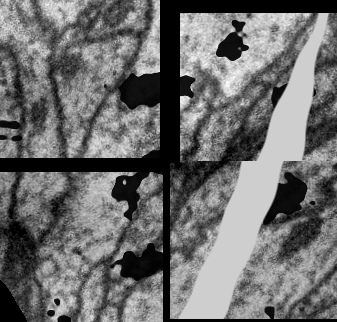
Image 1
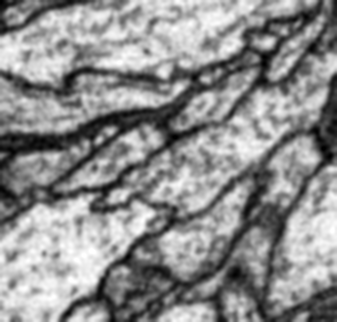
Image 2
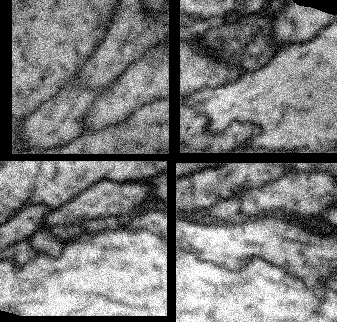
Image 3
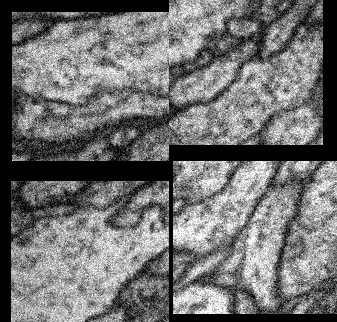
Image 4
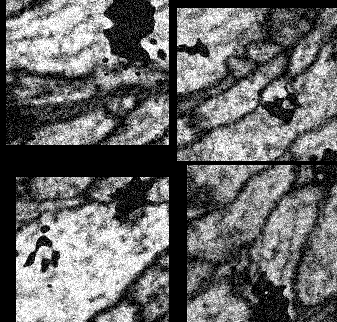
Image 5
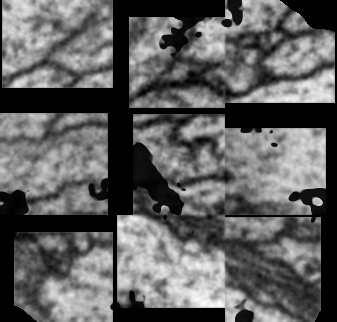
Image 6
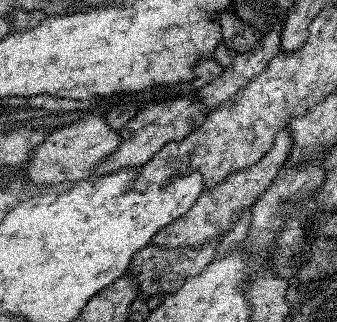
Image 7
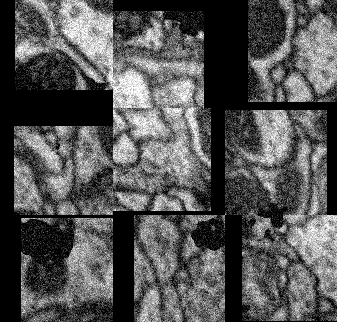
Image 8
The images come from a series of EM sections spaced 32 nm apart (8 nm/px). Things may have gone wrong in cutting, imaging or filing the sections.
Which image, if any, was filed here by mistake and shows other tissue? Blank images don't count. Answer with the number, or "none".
8

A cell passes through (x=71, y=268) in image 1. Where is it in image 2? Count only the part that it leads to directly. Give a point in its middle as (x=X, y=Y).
(x=190, y=175)

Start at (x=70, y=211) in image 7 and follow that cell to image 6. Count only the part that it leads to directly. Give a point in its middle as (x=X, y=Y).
(x=305, y=158)

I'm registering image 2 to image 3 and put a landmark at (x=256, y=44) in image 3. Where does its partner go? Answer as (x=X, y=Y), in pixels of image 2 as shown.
(x=124, y=286)

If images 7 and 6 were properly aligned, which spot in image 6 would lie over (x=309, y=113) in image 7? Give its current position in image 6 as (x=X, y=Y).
(x=19, y=138)

